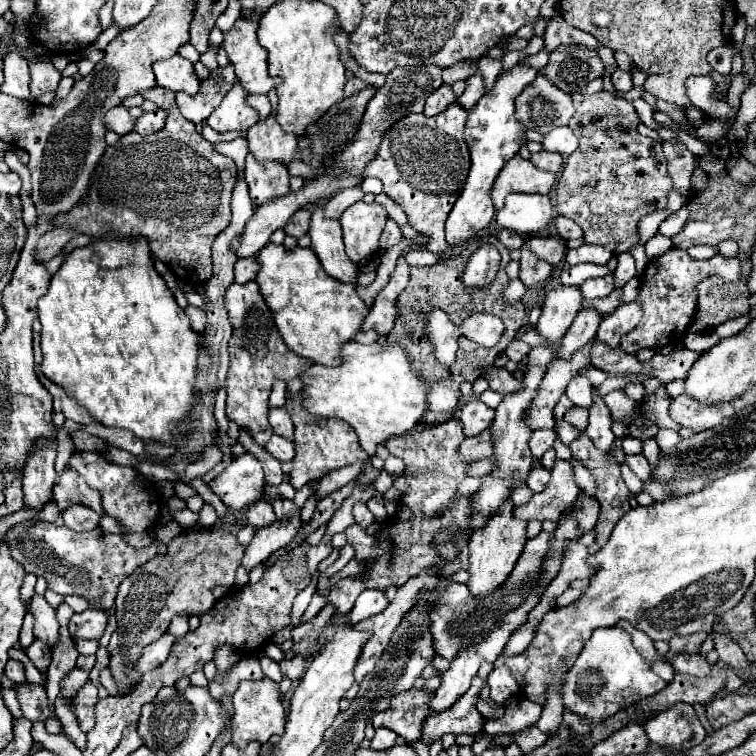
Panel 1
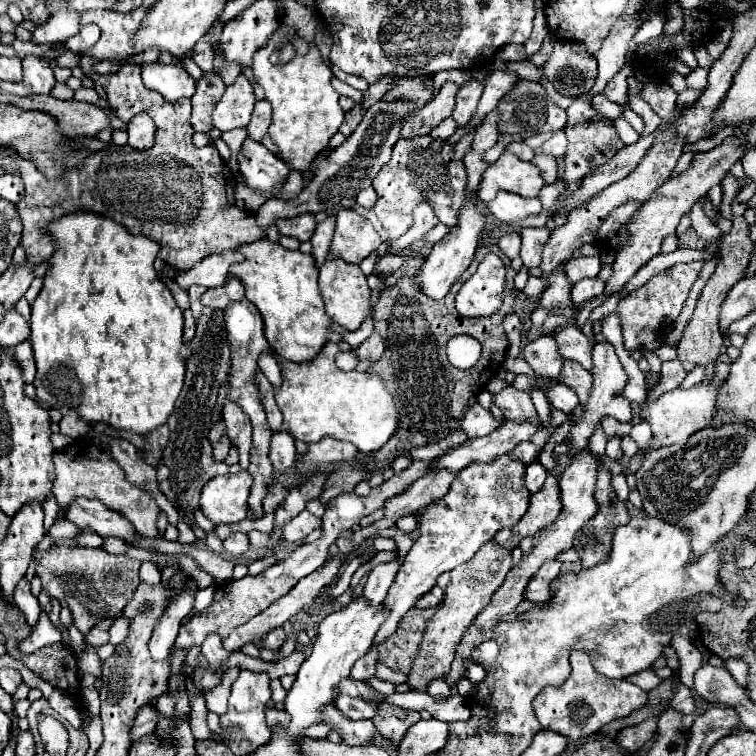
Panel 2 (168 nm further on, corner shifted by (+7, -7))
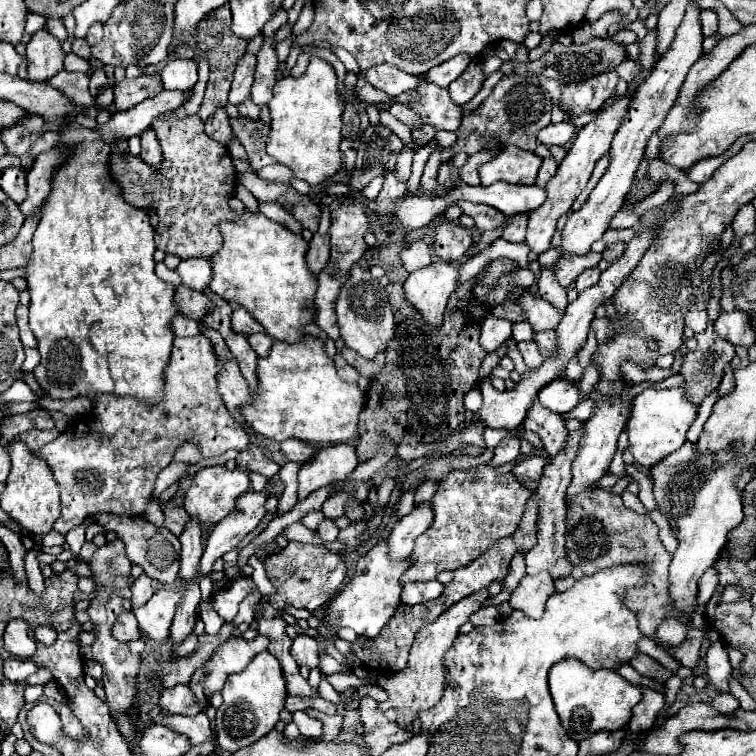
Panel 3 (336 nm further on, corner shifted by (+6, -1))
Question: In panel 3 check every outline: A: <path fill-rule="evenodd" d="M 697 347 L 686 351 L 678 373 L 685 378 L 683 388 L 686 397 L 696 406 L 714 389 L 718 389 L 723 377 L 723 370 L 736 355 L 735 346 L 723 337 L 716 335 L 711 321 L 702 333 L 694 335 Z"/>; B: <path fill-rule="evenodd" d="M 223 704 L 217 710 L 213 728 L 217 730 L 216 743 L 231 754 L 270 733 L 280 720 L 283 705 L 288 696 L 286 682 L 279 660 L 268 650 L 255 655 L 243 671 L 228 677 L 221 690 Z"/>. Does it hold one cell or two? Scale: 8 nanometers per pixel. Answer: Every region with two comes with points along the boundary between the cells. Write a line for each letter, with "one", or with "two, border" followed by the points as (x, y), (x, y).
A: one
B: one

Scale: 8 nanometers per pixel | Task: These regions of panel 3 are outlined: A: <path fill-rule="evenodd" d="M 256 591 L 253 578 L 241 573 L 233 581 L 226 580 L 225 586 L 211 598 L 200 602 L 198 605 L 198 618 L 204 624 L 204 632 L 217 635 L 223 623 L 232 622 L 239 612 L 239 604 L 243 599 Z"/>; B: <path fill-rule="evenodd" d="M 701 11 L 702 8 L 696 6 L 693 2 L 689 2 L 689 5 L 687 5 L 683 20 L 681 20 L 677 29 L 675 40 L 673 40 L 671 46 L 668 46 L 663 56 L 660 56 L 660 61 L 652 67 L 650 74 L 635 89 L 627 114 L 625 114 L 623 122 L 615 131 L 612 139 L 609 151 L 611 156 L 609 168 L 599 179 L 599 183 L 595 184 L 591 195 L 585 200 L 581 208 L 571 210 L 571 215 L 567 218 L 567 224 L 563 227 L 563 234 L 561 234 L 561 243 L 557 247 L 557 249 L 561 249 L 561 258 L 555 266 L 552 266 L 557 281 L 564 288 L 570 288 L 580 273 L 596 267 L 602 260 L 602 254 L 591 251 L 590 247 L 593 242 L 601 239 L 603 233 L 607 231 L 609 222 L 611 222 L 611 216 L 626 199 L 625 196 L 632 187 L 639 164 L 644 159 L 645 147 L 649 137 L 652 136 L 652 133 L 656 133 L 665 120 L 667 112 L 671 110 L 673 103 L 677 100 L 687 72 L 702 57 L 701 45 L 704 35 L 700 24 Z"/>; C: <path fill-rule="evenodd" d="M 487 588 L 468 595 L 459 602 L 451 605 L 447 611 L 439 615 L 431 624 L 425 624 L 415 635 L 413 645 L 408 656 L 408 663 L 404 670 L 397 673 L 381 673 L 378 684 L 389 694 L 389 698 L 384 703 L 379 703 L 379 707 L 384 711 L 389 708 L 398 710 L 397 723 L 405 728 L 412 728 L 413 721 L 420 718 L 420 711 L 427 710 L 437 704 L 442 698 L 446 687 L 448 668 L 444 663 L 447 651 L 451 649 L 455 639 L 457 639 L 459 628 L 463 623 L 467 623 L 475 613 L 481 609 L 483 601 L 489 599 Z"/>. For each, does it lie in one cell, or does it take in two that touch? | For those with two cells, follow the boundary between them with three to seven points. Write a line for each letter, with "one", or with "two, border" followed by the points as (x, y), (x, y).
A: two, border (211, 597), (209, 605), (223, 622)
B: two, border (589, 251), (583, 254), (568, 254), (561, 258)
C: one

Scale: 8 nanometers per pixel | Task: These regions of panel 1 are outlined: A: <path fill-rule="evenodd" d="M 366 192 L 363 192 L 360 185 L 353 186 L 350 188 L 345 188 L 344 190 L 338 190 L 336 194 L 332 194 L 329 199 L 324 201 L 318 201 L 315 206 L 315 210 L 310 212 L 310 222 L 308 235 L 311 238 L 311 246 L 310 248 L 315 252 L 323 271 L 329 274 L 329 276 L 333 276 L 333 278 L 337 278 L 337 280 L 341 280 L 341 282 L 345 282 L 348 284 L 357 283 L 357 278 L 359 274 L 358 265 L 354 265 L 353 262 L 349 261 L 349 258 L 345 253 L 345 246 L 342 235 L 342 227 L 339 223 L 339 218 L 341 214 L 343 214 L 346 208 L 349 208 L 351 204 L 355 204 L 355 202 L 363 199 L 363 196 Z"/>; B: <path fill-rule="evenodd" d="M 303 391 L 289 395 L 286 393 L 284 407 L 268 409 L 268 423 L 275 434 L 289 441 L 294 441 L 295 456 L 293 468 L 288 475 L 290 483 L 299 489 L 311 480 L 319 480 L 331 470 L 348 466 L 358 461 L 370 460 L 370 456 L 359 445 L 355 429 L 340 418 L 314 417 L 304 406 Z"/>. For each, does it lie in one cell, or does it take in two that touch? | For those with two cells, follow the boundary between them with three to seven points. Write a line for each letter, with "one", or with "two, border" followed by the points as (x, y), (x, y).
A: two, border (325, 202), (324, 214), (337, 219)
B: two, border (284, 407), (293, 425), (294, 440)

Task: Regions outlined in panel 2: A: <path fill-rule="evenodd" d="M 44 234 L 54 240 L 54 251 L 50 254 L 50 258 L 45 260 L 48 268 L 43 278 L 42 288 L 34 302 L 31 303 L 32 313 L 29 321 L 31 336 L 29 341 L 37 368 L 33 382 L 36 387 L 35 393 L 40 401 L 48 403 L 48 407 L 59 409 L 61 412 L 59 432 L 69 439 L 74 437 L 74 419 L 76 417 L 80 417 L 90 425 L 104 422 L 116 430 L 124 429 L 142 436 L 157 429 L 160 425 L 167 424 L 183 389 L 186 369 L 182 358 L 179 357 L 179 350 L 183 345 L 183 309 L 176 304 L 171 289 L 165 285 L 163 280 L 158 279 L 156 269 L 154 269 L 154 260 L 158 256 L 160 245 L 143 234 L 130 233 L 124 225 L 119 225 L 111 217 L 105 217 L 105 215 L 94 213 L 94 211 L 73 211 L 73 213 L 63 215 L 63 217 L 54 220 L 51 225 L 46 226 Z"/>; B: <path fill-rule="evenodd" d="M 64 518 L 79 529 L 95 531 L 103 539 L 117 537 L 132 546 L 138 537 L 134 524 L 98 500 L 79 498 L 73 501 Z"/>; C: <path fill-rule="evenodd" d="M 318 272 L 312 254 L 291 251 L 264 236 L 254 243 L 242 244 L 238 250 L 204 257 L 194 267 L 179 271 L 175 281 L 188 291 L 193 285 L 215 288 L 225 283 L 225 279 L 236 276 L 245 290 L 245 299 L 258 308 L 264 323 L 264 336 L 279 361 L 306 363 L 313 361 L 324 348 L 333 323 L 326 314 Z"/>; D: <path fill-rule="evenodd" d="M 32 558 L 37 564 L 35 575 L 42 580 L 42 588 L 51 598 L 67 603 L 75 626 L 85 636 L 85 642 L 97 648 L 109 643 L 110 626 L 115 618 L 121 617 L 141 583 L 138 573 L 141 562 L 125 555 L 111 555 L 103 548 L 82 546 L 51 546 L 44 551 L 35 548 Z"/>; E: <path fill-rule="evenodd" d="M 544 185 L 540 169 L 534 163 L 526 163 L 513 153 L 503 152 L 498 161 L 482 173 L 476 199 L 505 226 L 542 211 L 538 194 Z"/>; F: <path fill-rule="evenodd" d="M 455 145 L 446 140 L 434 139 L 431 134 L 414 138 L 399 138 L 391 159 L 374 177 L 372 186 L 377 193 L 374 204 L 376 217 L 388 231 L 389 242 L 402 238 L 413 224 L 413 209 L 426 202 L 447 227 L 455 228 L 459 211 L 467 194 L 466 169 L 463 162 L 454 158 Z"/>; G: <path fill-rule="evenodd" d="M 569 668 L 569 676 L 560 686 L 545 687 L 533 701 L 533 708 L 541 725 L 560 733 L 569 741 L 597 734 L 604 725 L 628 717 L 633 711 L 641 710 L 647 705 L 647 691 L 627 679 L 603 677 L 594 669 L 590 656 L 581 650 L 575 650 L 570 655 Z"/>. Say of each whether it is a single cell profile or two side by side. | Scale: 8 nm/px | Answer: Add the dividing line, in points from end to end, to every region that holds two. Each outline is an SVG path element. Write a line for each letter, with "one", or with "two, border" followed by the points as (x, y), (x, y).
A: one
B: one
C: two, border (236, 250), (241, 254), (242, 259), (234, 262), (229, 267), (227, 273), (230, 276)
D: two, border (114, 618), (109, 617), (100, 620), (84, 635)
E: two, border (537, 197), (526, 197), (516, 192), (501, 190), (484, 205)
F: one
G: one

